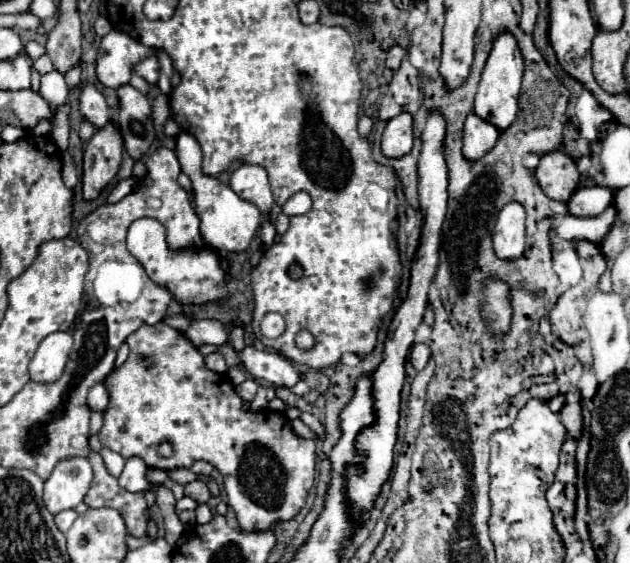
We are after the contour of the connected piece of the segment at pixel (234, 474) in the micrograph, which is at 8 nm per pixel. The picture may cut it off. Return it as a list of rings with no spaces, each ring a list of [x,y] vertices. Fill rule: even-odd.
[[[157,322],[153,326],[143,324],[129,336],[129,346],[131,354],[127,362],[105,378],[109,406],[103,414],[103,430],[99,430],[99,438],[103,436],[101,444],[123,458],[139,456],[149,468],[189,468],[193,460],[213,464],[223,476],[227,504],[235,510],[239,526],[245,532],[269,530],[277,522],[291,520],[303,508],[307,492],[315,480],[315,440],[295,436],[289,420],[283,418],[283,412],[279,414],[269,408],[261,412],[243,410],[243,400],[237,396],[227,374],[209,370],[199,350],[179,330],[165,322]],[[161,440],[169,440],[173,444],[175,454],[171,458],[161,458],[157,454]]]

